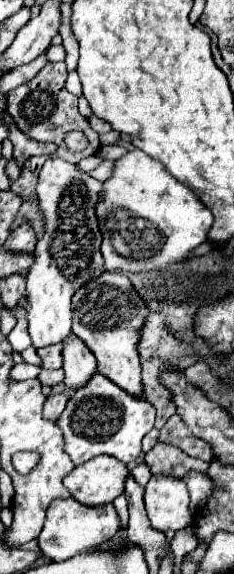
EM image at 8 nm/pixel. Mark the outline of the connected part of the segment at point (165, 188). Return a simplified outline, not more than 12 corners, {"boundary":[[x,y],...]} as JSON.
{"boundary":[[132,148],[104,182],[106,270],[164,268],[212,212]]}

